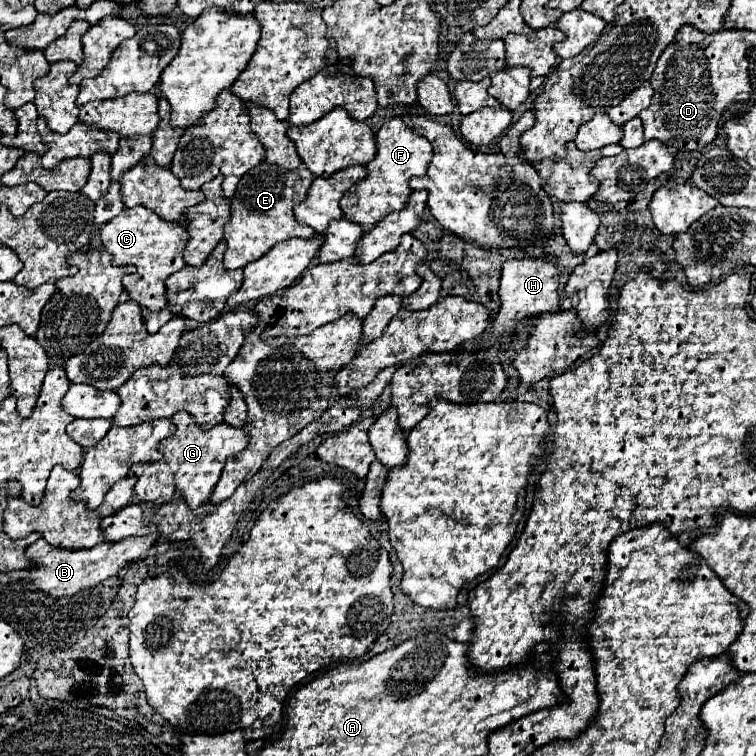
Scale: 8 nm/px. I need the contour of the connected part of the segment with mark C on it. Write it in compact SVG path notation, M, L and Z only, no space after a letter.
M145 206L125 208L119 216L107 222L101 228L101 242L105 250L113 256L115 264L133 264L137 270L123 278L123 288L129 292L131 300L139 302L143 308L143 318L147 322L147 330L155 334L163 324L171 320L171 312L167 308L167 292L165 280L185 266L183 250L187 244L187 230L181 224L165 222L157 214L153 214Z

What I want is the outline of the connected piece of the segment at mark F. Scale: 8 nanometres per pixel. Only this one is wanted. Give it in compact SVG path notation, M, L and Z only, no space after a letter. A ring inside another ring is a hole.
M401 116L389 118L377 132L377 154L365 166L367 178L351 186L351 190L347 190L347 194L343 194L341 198L341 210L345 218L361 224L363 232L367 232L389 212L401 210L407 202L407 196L411 194L411 188L407 184L409 178L423 176L427 172L431 158L433 158L433 150L427 138L415 136L415 132L403 122Z

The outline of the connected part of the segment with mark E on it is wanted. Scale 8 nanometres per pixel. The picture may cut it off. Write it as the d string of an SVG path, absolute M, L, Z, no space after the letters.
M261 162L249 170L237 184L237 192L231 198L231 220L225 226L227 250L223 266L227 270L245 268L249 262L259 260L275 244L289 238L313 238L315 230L299 224L293 216L293 208L307 198L313 174L301 166L299 170L283 170L275 164Z

